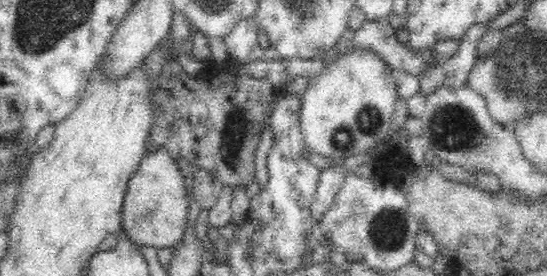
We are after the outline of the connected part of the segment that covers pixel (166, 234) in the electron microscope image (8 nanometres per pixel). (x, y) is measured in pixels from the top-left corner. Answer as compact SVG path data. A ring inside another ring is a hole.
M165 147L149 149L145 153L139 169L129 177L125 189L127 191L119 209L121 229L127 231L135 243L165 249L183 241L183 229L189 215L189 197L185 189L185 177Z

